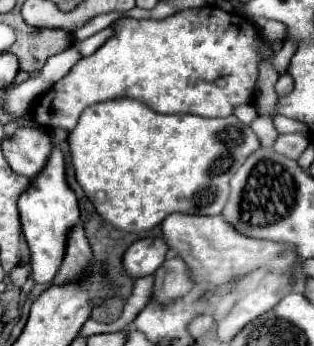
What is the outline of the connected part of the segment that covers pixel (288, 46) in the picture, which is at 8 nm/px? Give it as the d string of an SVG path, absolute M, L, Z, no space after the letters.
M284 40L282 48L272 56L272 66L278 70L278 74L284 74L286 72L288 62L294 56L296 50L298 50L298 42L296 40Z

